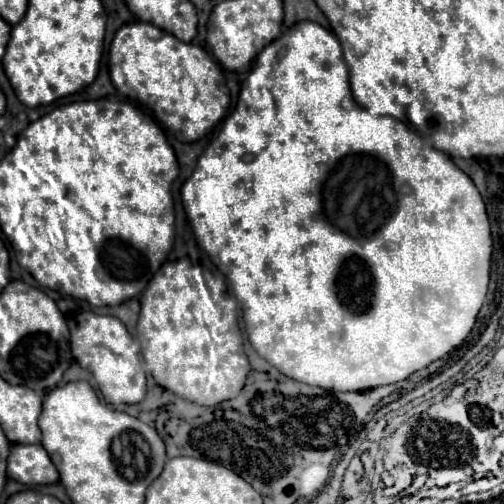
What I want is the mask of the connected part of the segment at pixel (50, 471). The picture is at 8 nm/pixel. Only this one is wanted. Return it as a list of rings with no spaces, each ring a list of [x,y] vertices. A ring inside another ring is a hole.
[[[40,443],[12,445],[8,455],[8,477],[26,485],[48,485],[58,481],[58,471]]]

